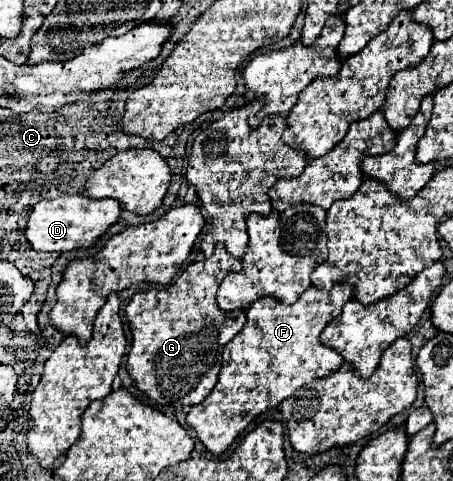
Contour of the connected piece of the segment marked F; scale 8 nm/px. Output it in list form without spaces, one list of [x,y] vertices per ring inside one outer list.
[[[337,283],[331,291],[315,289],[311,285],[293,305],[285,305],[273,297],[261,297],[247,309],[247,323],[245,327],[223,347],[223,361],[221,361],[221,373],[219,381],[213,387],[213,391],[205,397],[203,403],[193,405],[187,413],[187,423],[197,431],[197,437],[205,445],[205,449],[213,455],[221,455],[235,439],[237,435],[249,427],[251,421],[257,419],[259,413],[265,413],[271,407],[277,407],[285,397],[291,397],[299,387],[309,383],[315,377],[325,377],[331,371],[337,371],[343,363],[343,357],[331,349],[325,347],[319,341],[321,331],[325,325],[341,313],[341,307],[353,299],[353,285],[349,283]]]

